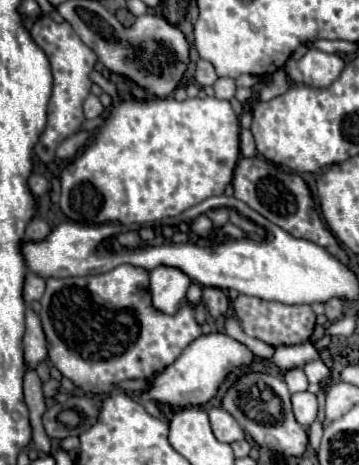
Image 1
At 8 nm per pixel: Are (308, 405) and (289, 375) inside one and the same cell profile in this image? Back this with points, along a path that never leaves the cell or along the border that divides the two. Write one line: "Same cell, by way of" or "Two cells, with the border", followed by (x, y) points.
Two cells, with the border (291, 394), (295, 394), (296, 392), (305, 392), (307, 389), (310, 389)

